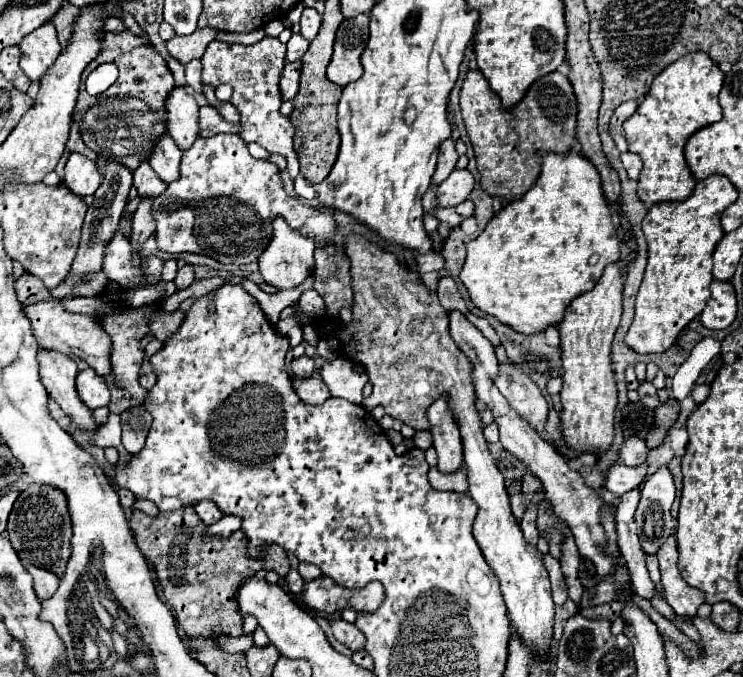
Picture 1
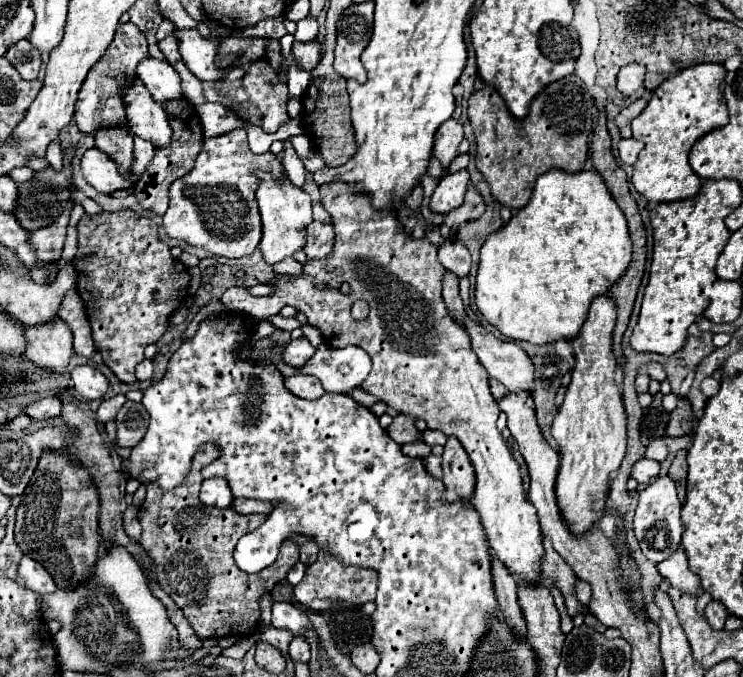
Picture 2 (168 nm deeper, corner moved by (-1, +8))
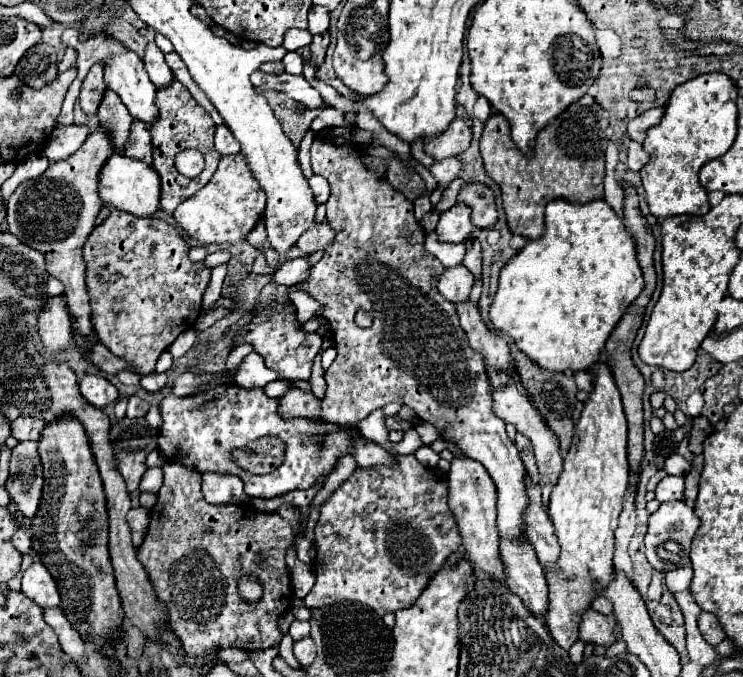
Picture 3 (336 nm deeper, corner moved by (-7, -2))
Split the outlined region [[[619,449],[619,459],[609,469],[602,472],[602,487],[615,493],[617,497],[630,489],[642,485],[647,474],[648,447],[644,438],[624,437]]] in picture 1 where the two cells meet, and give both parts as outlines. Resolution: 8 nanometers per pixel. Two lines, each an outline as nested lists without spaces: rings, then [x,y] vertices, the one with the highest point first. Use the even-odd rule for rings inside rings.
[[[636,436],[624,437],[625,441],[621,443],[619,449],[619,463],[626,467],[639,467],[646,463],[648,456],[648,447],[644,443],[644,438]]]
[[[619,462],[613,463],[609,469],[602,472],[602,487],[621,497],[621,494],[642,485],[642,481],[648,476],[647,467],[647,463],[639,467],[626,467]]]

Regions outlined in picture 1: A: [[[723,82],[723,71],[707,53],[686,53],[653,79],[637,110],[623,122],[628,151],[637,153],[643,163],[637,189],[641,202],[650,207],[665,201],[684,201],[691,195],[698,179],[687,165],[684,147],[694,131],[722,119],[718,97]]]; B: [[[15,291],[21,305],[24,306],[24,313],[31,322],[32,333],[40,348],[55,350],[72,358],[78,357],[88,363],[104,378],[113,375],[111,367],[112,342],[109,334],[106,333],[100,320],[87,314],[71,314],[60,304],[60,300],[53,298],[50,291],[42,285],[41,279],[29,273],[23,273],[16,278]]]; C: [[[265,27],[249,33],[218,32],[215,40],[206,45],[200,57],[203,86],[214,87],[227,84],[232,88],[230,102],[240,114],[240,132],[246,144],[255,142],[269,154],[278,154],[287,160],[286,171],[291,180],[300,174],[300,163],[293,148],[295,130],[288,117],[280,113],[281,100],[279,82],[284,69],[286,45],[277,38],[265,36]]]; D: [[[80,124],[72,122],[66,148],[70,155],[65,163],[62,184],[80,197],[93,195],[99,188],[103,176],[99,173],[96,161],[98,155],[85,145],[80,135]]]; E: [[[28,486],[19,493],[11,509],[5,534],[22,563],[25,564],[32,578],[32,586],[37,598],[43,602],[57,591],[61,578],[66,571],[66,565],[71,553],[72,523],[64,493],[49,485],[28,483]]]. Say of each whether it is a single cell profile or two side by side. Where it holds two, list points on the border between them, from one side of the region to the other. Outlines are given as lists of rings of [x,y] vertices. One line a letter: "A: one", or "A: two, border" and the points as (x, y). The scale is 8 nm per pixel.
A: one
B: two, border (51, 297), (37, 302), (24, 306)
C: two, border (266, 36), (251, 44), (215, 40)
D: two, border (70, 152), (80, 152), (95, 162)
E: two, border (25, 565), (29, 563), (46, 568), (60, 578)

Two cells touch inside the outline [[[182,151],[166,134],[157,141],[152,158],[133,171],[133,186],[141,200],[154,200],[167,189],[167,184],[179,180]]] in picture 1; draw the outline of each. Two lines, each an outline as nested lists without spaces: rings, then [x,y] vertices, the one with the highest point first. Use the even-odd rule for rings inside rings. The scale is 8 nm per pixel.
[[[166,134],[157,141],[152,158],[148,159],[155,174],[165,184],[172,184],[179,180],[182,151],[177,147],[174,139]]]
[[[144,162],[140,168],[133,171],[133,186],[137,188],[141,200],[154,200],[167,189],[167,184],[154,173],[149,162]]]

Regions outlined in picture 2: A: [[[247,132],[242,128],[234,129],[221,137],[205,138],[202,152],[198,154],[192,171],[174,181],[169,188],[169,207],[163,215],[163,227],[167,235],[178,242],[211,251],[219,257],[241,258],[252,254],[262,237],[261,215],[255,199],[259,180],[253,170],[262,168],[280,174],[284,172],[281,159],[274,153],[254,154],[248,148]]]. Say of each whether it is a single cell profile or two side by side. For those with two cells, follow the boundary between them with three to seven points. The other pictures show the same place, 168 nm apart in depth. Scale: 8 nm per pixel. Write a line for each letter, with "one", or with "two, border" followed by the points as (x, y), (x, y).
A: one

